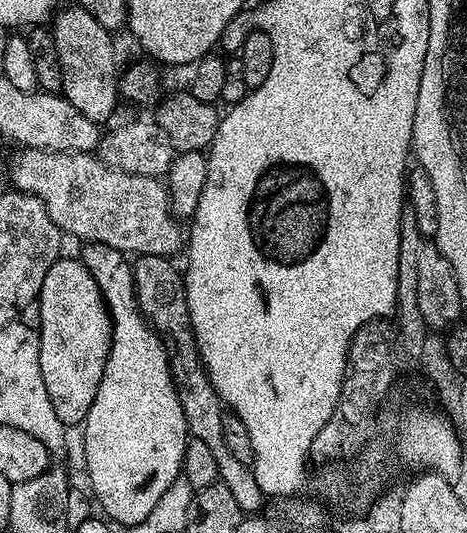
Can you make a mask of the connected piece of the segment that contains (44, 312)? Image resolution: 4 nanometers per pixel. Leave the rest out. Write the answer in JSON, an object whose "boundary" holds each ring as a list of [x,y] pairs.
{"boundary":[[[68,256],[58,258],[55,264],[51,264],[47,276],[43,276],[39,305],[41,307],[39,368],[43,372],[43,384],[47,384],[47,396],[51,396],[51,408],[55,408],[55,416],[59,416],[65,427],[80,427],[95,400],[95,392],[99,392],[103,368],[109,359],[113,339],[113,322],[109,319],[109,309],[105,306],[105,298],[101,295],[99,284],[95,284],[88,268],[76,257],[68,258]]]}

